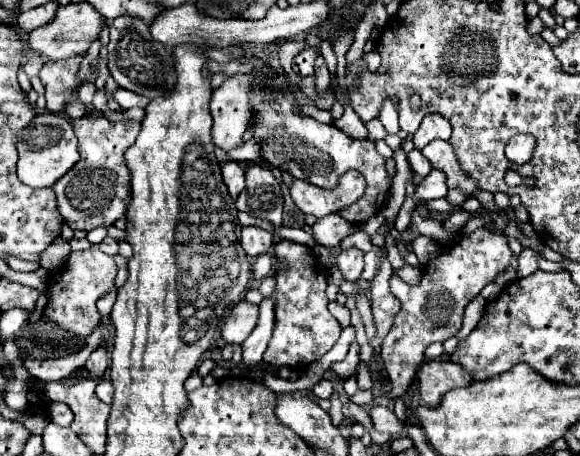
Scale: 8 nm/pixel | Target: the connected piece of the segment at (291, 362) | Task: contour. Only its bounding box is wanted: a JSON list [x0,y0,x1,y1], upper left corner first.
[265,240,341,368]

